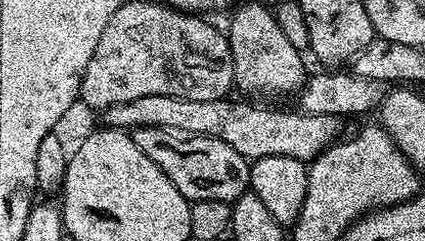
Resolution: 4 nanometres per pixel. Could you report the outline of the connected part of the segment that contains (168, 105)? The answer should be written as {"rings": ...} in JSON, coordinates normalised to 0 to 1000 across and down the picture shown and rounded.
{"rings":[[[334,398],[325,415],[296,415],[296,432],[268,432],[240,465],[242,519],[268,539],[304,548],[336,523],[379,523],[381,531],[428,531],[428,548],[482,556],[504,581],[522,581],[541,598],[551,631],[569,651],[600,664],[616,647],[692,647],[692,664],[732,676],[769,606],[781,602],[802,568],[802,494],[793,481],[758,481],[755,473],[718,473],[704,452],[628,456],[621,440],[591,440],[584,423],[546,423],[544,402],[513,415],[428,415],[419,398]]]}

